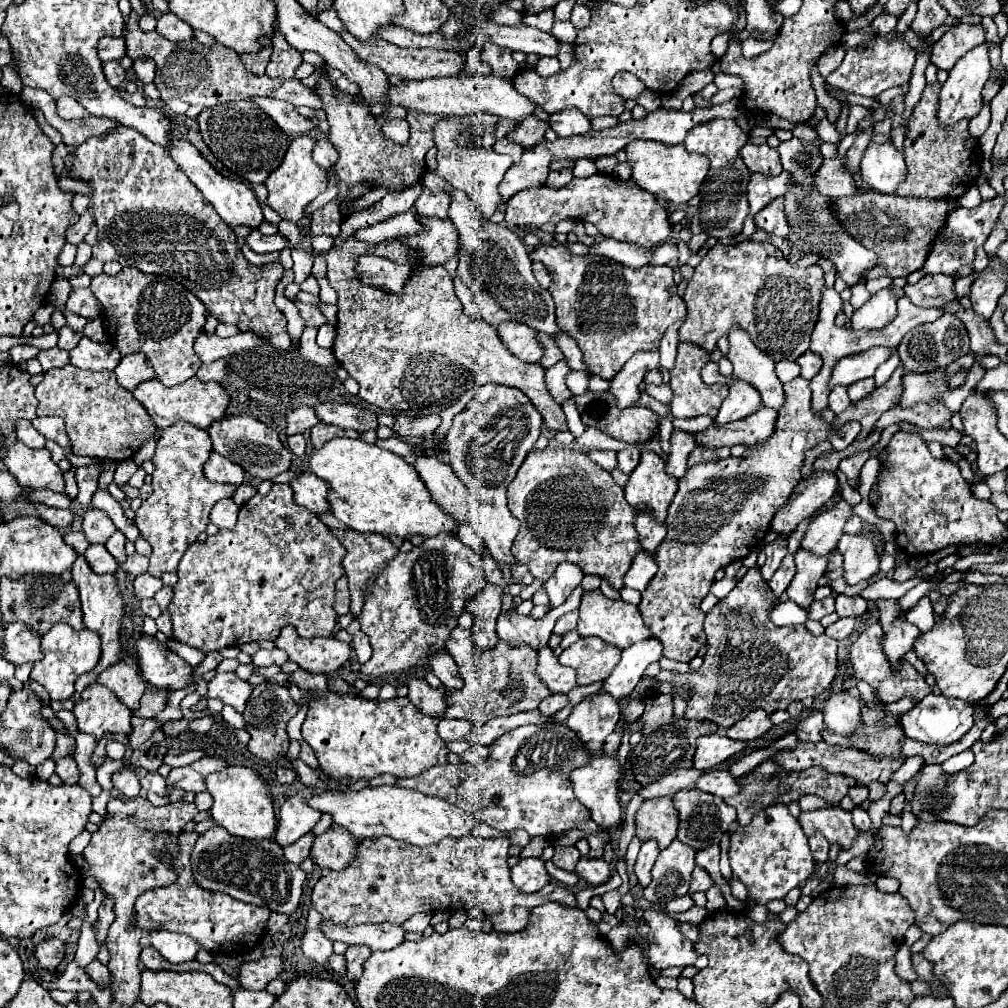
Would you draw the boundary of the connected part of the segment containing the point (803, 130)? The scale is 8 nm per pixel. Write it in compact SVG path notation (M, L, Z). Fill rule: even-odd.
M796 124L796 125L797 127L796 128L794 127L792 130L794 136L798 137L804 142L808 142L808 141L814 142L814 140L816 140L817 133L815 129L810 128L809 126L804 124Z

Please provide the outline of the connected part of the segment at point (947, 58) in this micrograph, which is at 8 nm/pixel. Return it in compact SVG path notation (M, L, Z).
M956 24L932 48L930 62L942 70L950 70L968 50L986 42L982 24Z

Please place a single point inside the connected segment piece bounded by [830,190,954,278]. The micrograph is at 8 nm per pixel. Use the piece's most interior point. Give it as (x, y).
(896, 228)

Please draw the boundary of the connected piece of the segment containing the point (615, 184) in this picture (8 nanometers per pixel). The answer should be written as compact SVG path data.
M594 174L590 178L572 178L566 186L552 190L548 186L532 188L516 192L506 202L506 222L514 226L536 224L542 226L546 222L558 224L560 220L574 218L592 222L598 232L606 238L614 238L620 242L632 242L642 246L644 250L654 250L658 244L666 242L672 228L668 222L666 210L656 202L656 198L628 182L612 178L608 174Z

